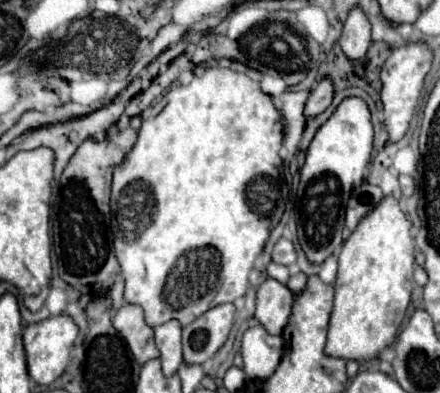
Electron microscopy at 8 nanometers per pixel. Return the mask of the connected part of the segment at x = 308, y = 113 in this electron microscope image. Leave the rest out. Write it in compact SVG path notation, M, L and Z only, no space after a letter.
M325 78L317 84L313 94L309 94L309 100L307 100L305 112L303 112L305 118L315 118L321 112L325 112L329 108L331 100L333 100L333 84L331 84L329 78Z

